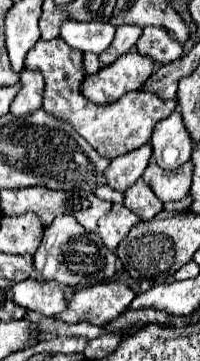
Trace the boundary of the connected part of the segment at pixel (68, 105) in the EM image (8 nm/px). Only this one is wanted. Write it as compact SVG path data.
M63 39L53 41L37 41L35 47L27 53L25 67L37 69L45 77L45 93L43 93L43 109L59 119L65 119L71 123L71 127L99 151L99 155L107 159L115 159L119 155L125 155L141 145L145 145L151 137L153 127L169 117L177 105L175 99L161 99L155 93L147 91L131 91L123 99L109 103L109 105L95 105L89 99L85 99L79 91L83 83L83 63L81 63L81 51L73 51L73 47L67 47Z

